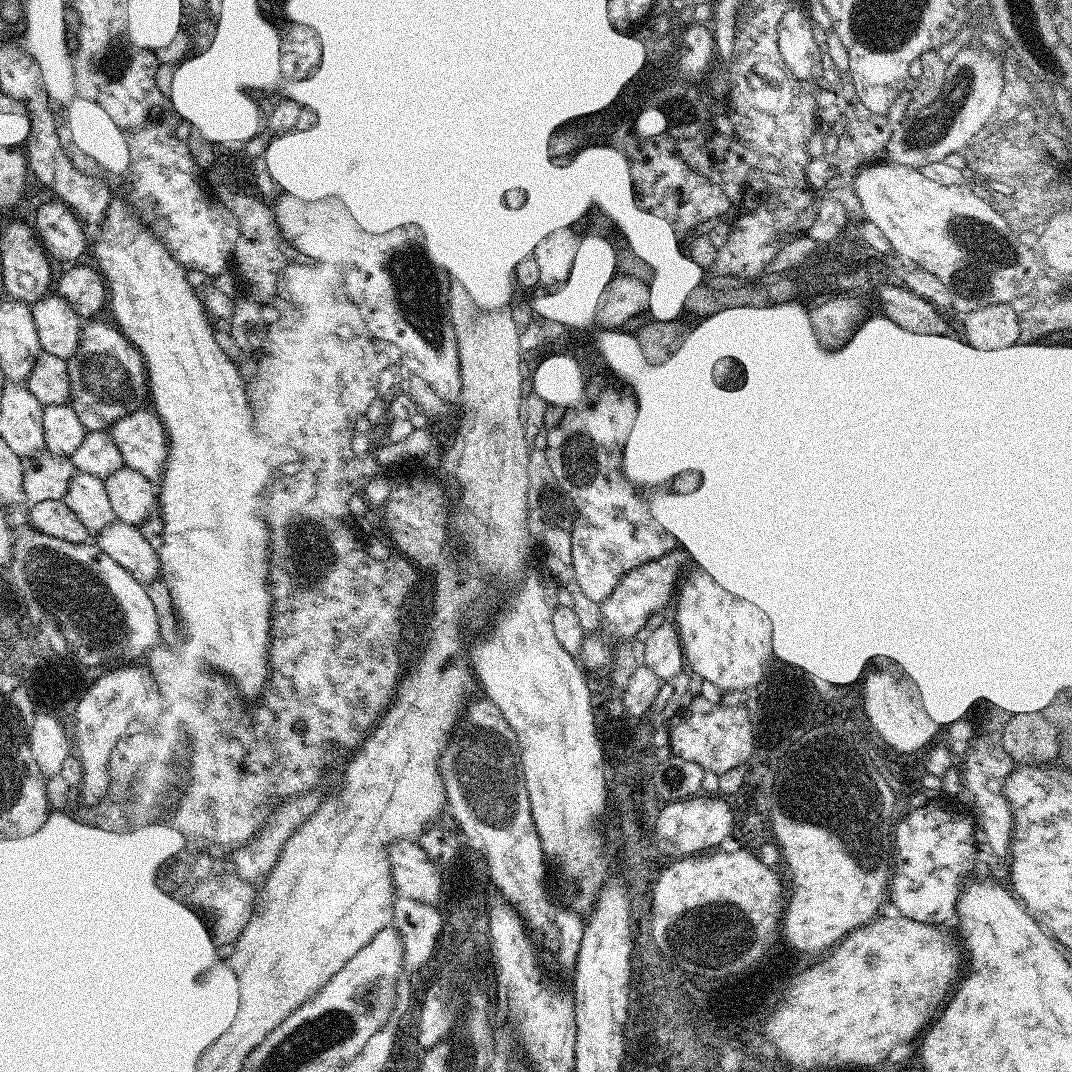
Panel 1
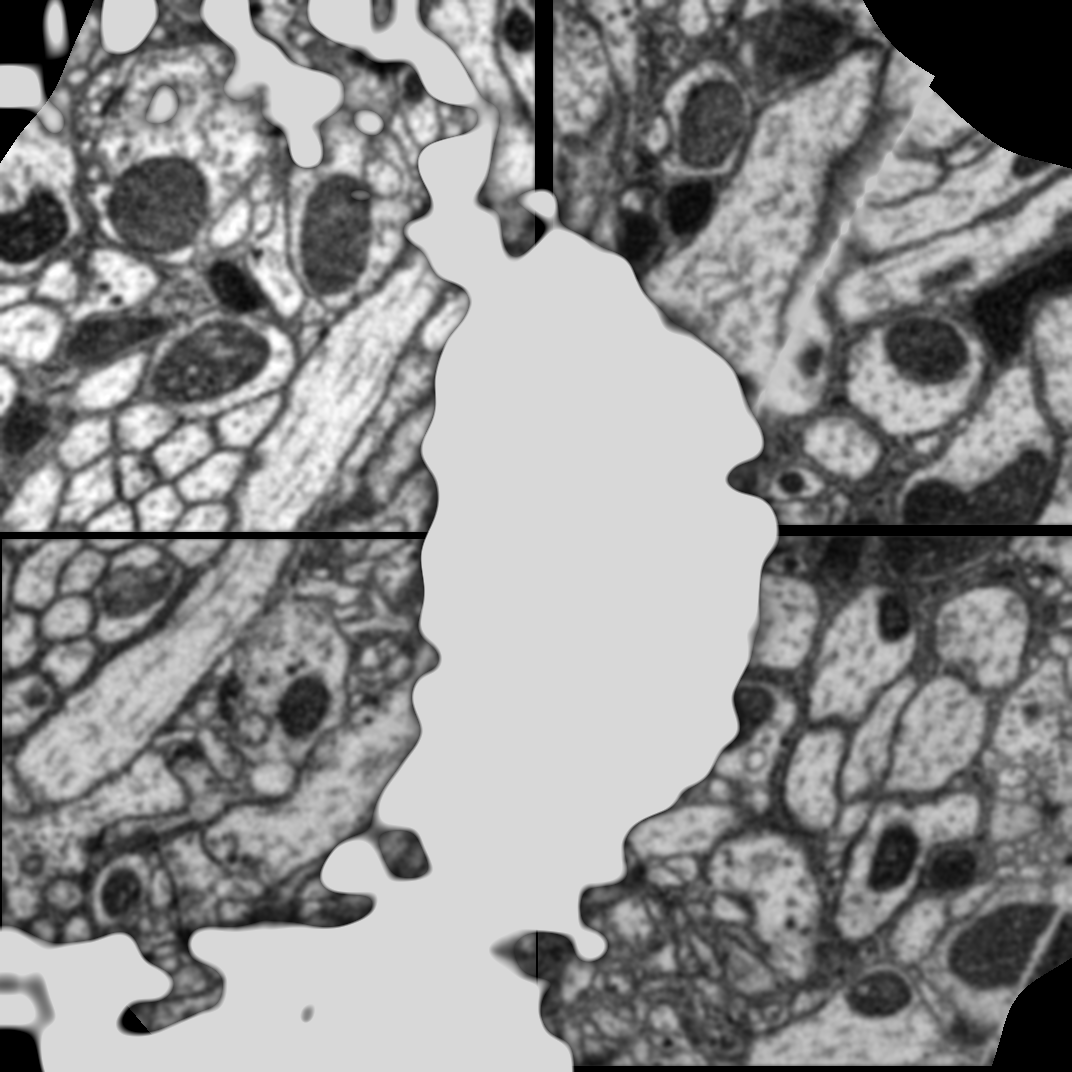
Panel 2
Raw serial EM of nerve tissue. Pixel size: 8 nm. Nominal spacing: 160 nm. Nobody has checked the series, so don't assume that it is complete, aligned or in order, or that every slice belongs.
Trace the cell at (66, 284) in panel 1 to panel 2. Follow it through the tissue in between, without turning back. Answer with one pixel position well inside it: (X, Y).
(65, 664)

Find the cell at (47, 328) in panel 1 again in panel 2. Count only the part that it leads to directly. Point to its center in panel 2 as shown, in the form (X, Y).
(67, 617)

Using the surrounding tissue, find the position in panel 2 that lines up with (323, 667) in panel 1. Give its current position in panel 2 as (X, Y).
(417, 406)

